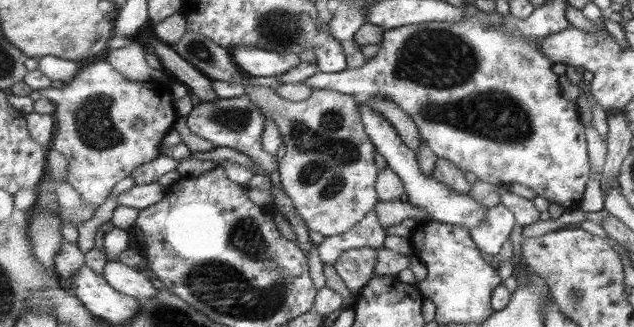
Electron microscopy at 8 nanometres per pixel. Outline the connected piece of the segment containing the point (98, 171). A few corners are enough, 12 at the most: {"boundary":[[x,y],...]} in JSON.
{"boundary":[[106,60],[63,88],[51,147],[85,199],[79,227],[117,181],[156,157],[176,121],[168,82]]}

